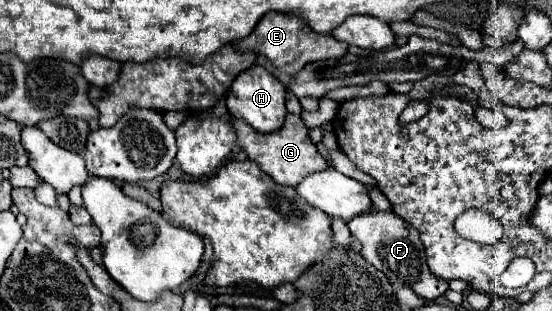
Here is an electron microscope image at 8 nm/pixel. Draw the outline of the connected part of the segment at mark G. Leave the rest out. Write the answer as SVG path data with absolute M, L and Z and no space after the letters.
M288 114L284 126L278 132L270 132L270 134L256 132L244 120L234 120L234 126L236 126L236 134L238 134L238 146L244 148L246 154L248 154L248 158L254 160L256 164L260 164L260 168L268 176L272 176L272 180L276 180L278 184L298 186L304 176L328 168L328 162L318 152L316 144L310 140L306 124L296 114Z

